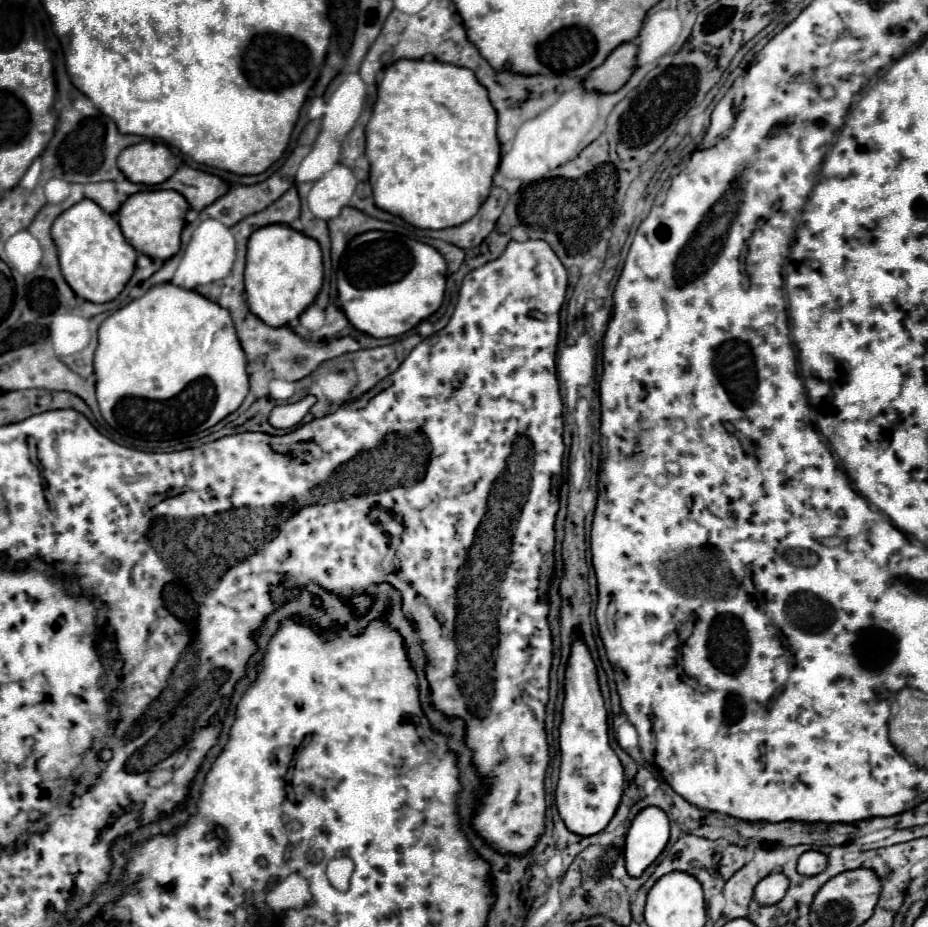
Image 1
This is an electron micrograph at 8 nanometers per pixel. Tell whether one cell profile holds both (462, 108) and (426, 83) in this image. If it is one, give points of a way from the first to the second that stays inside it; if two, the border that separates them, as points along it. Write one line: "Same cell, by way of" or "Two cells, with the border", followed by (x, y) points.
Same cell, by way of (437, 78)

